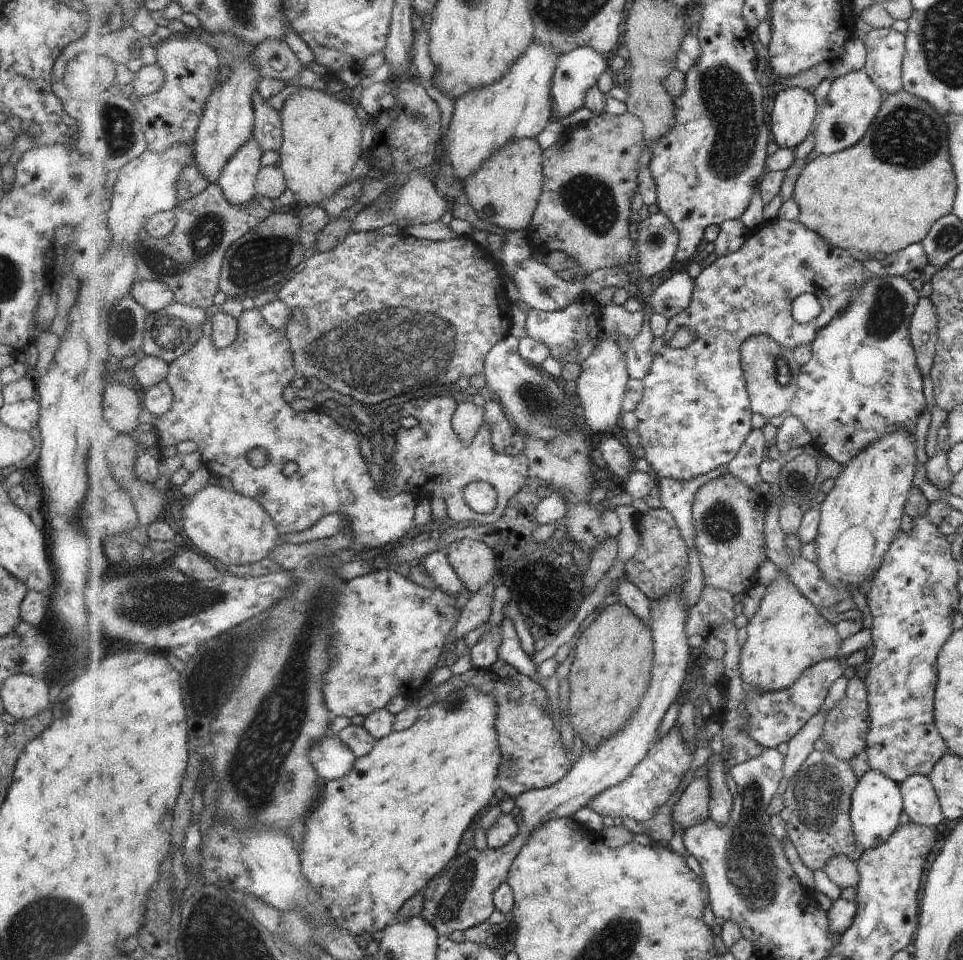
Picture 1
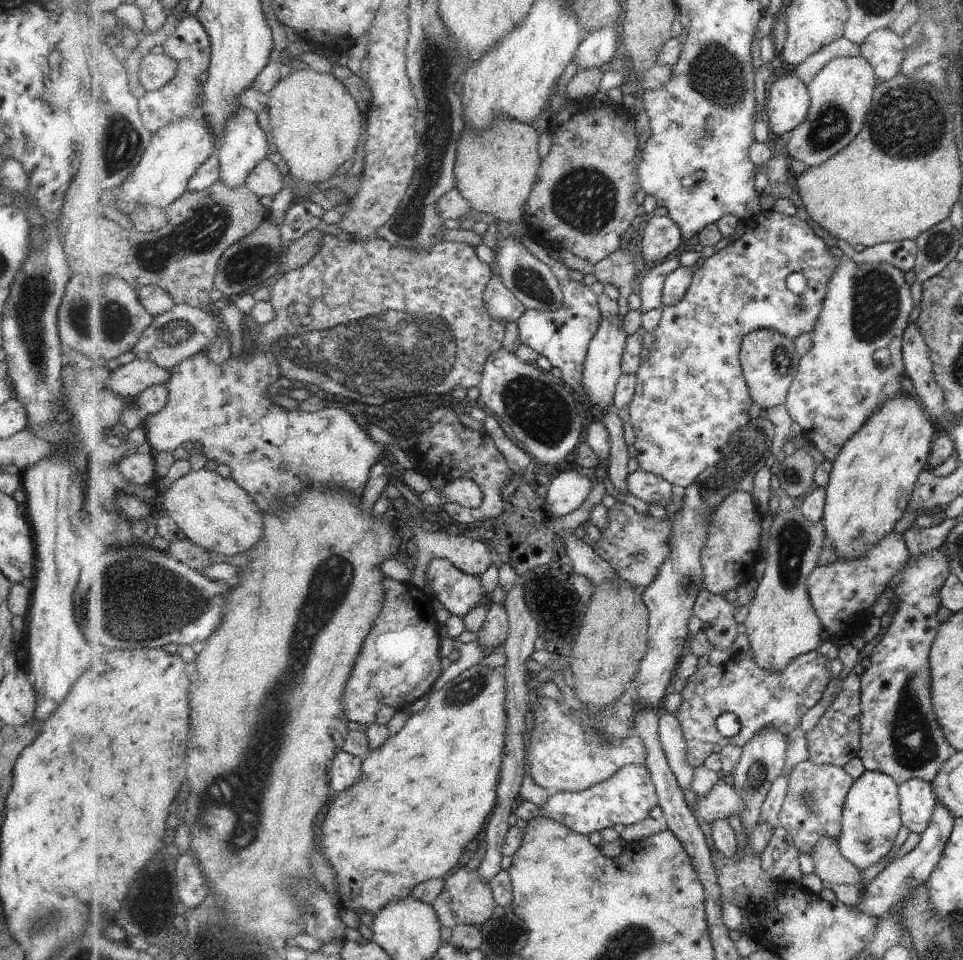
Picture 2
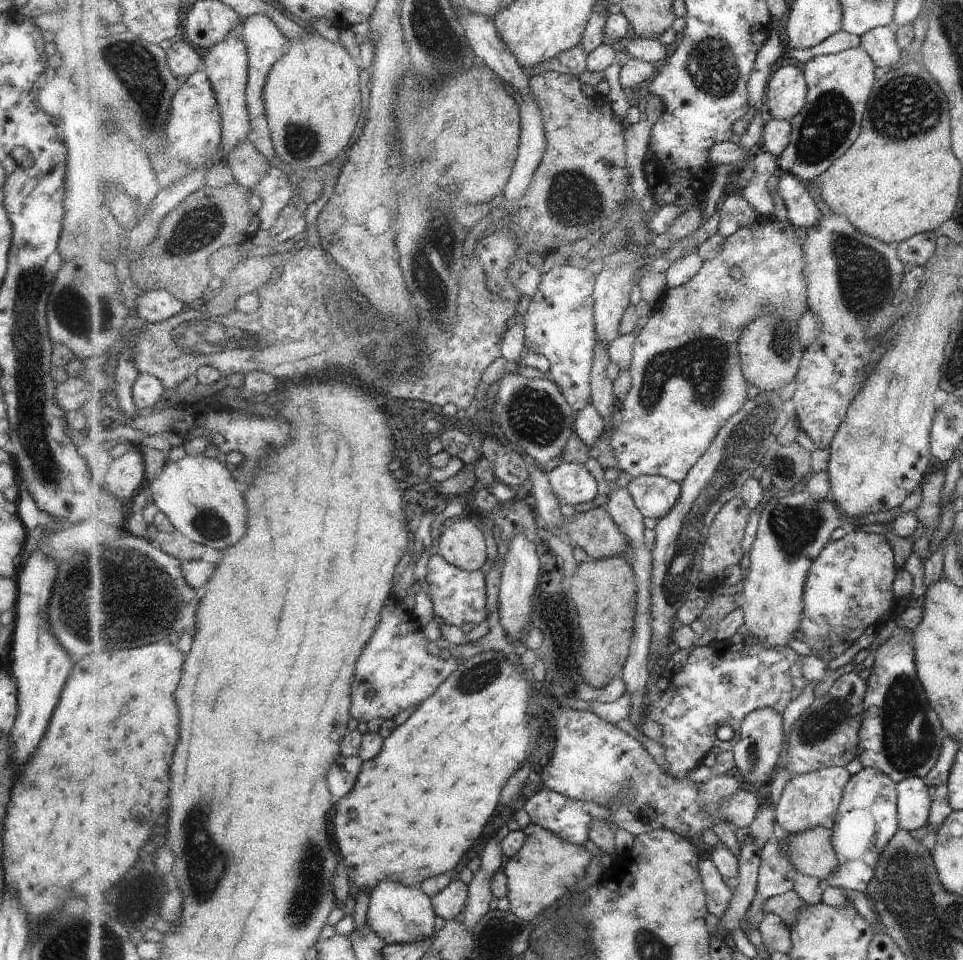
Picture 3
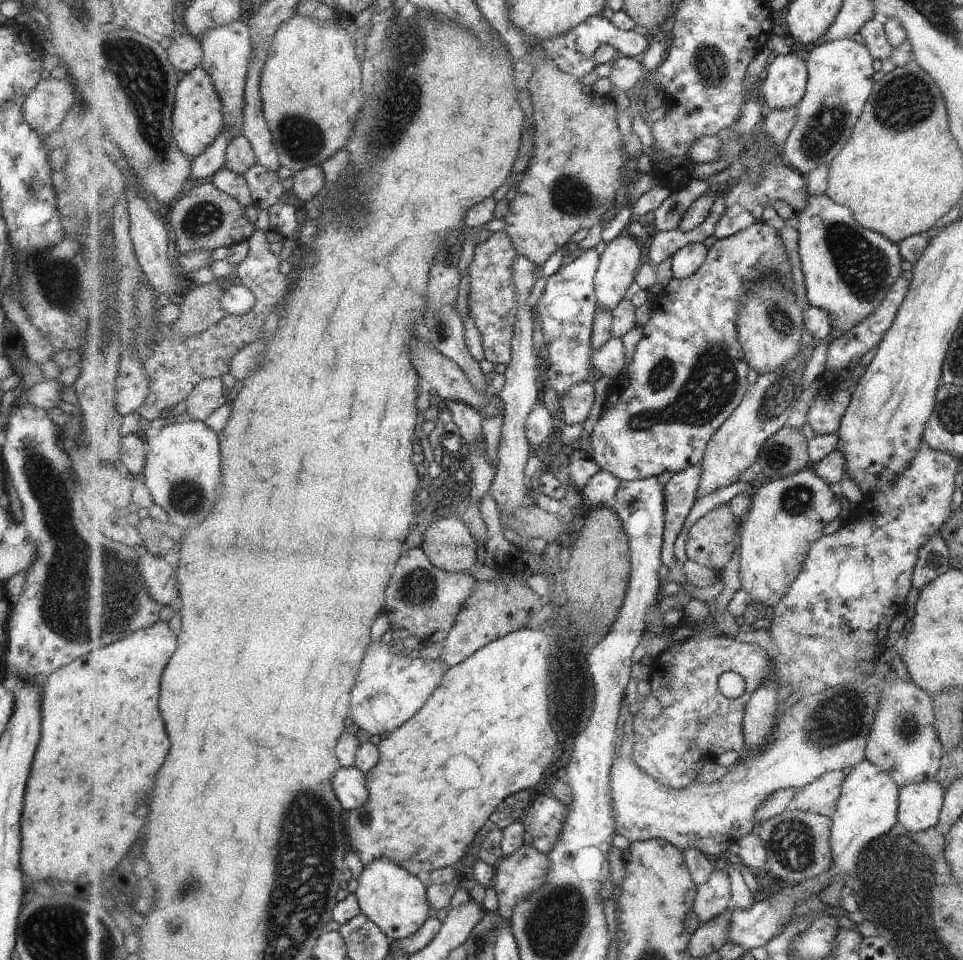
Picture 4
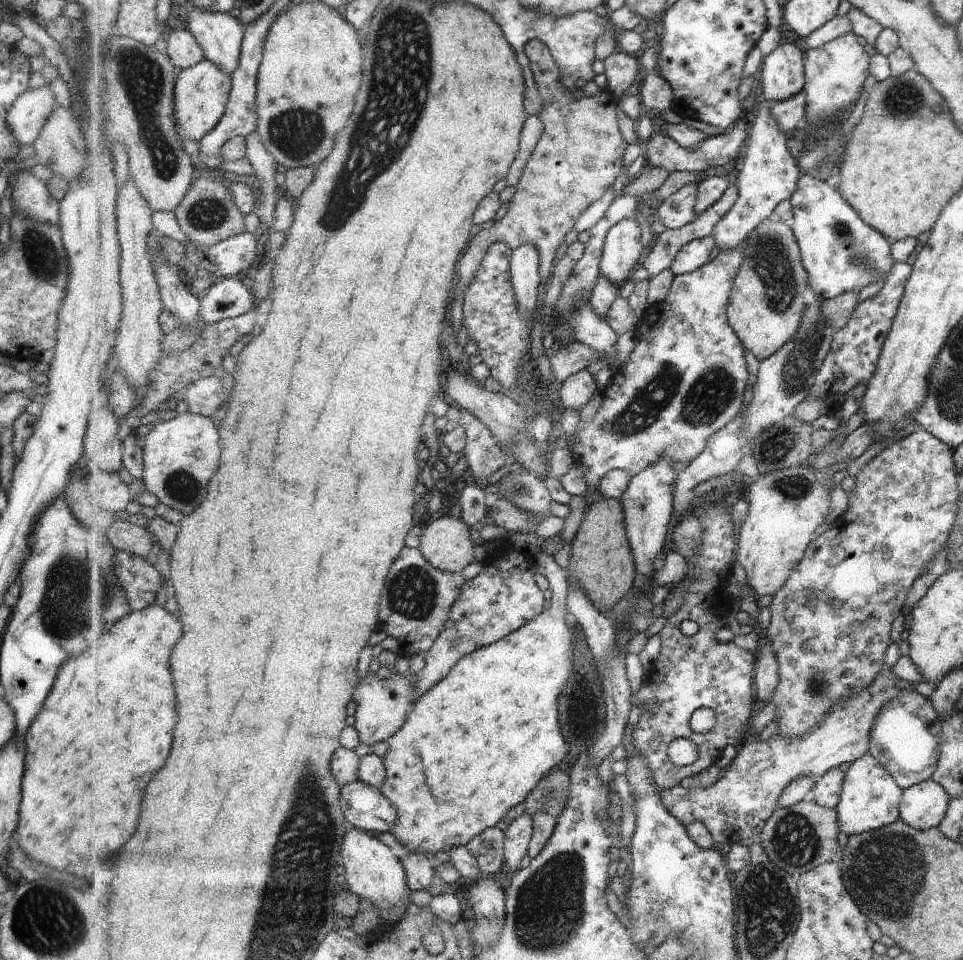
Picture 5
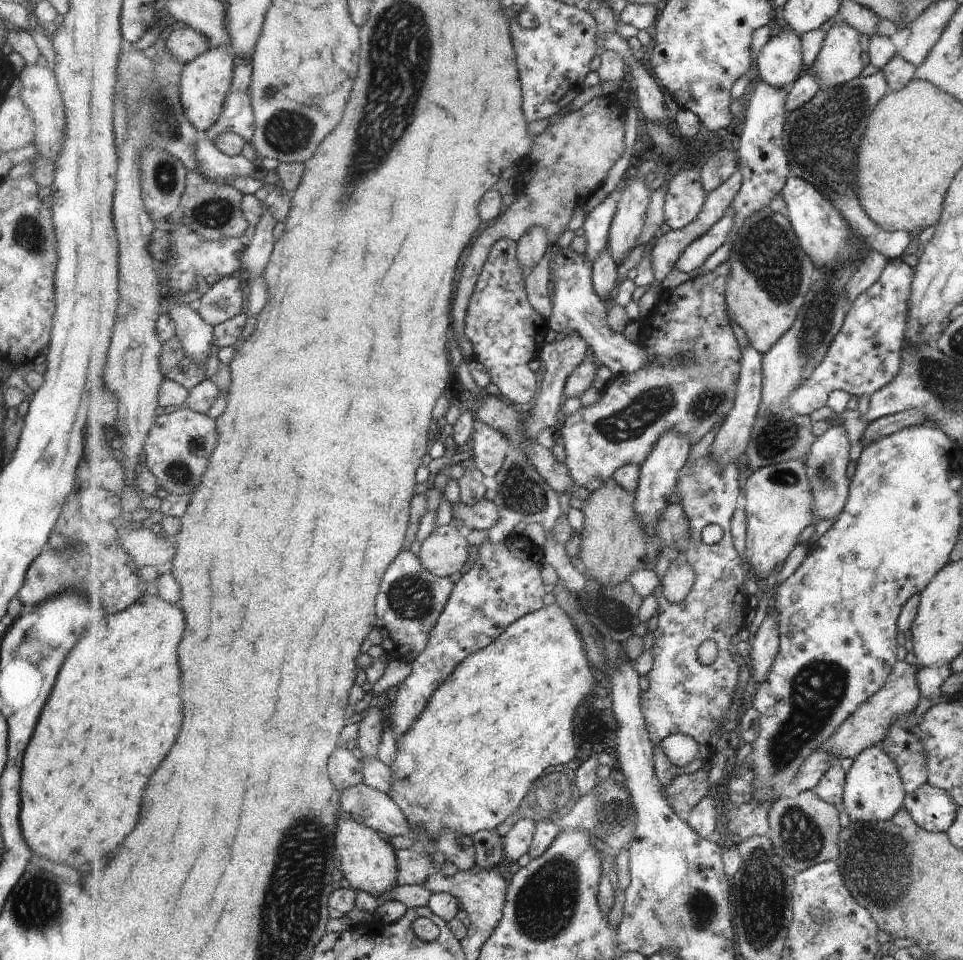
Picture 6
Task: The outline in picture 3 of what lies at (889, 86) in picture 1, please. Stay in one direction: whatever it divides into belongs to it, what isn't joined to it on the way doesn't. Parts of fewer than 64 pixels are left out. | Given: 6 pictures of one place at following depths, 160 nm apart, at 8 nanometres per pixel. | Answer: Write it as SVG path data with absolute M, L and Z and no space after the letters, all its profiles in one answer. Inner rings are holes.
M889 26L877 27L864 34L862 36L862 47L869 53L869 56L872 56L878 67L891 66L891 64L895 64L899 60L900 48L897 46L894 39L894 32Z

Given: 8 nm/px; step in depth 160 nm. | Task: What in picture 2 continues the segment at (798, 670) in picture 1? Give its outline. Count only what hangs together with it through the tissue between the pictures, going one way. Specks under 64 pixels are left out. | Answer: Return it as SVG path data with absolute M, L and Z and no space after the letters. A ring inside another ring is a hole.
M799 507L790 511L779 511L774 516L767 552L762 553L766 557L765 572L759 580L758 589L749 604L749 613L743 622L745 633L750 643L749 651L752 652L753 660L769 672L783 672L791 663L799 659L801 655L817 651L824 640L828 639L824 624L816 613L812 598L808 591L808 578L817 567L819 552L827 547L827 532L821 523L813 524L802 513Z

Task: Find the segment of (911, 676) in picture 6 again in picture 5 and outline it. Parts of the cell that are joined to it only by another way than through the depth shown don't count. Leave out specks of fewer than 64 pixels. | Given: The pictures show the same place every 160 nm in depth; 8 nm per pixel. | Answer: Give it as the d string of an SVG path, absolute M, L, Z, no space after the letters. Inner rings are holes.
M883 668L875 682L861 694L833 705L821 728L813 728L805 738L785 740L783 736L773 734L764 742L744 742L717 784L692 790L682 785L661 789L663 804L687 828L693 822L703 822L717 844L731 847L748 838L753 843L761 843L766 824L780 807L781 796L793 780L799 776L824 776L829 770L847 762L851 766L870 753L871 730L883 704L899 696L905 686L888 668Z

